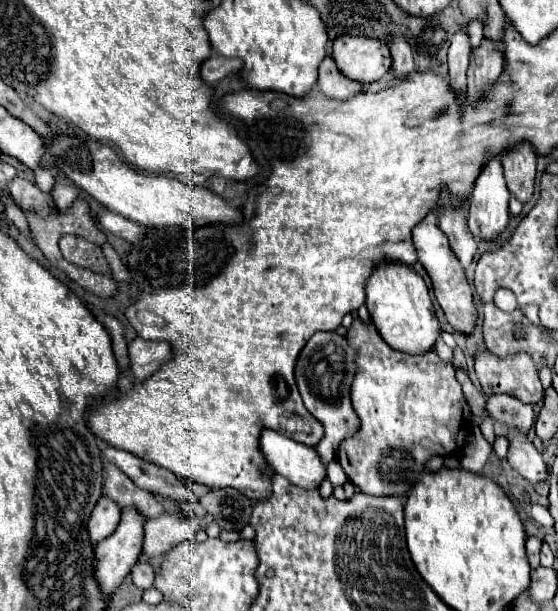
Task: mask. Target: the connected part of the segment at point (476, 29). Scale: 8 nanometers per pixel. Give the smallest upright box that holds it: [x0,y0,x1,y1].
[467,20,483,51]

